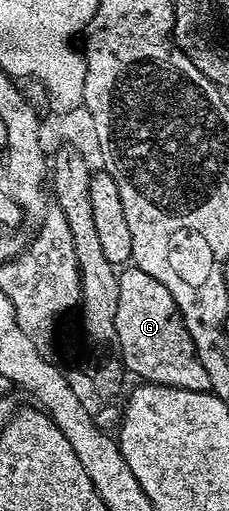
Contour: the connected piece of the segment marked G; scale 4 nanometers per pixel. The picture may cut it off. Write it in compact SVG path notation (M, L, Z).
M136 267L123 268L118 273L118 282L120 283L120 300L116 306L114 322L118 336L116 349L121 356L122 364L131 374L135 373L138 379L143 382L152 385L167 385L184 391L209 393L208 374L204 372L204 367L196 355L192 335L188 335L188 331L184 327L182 316L172 295L168 295L168 287L164 287L164 283L152 279L152 275L148 275L148 271L140 271Z

